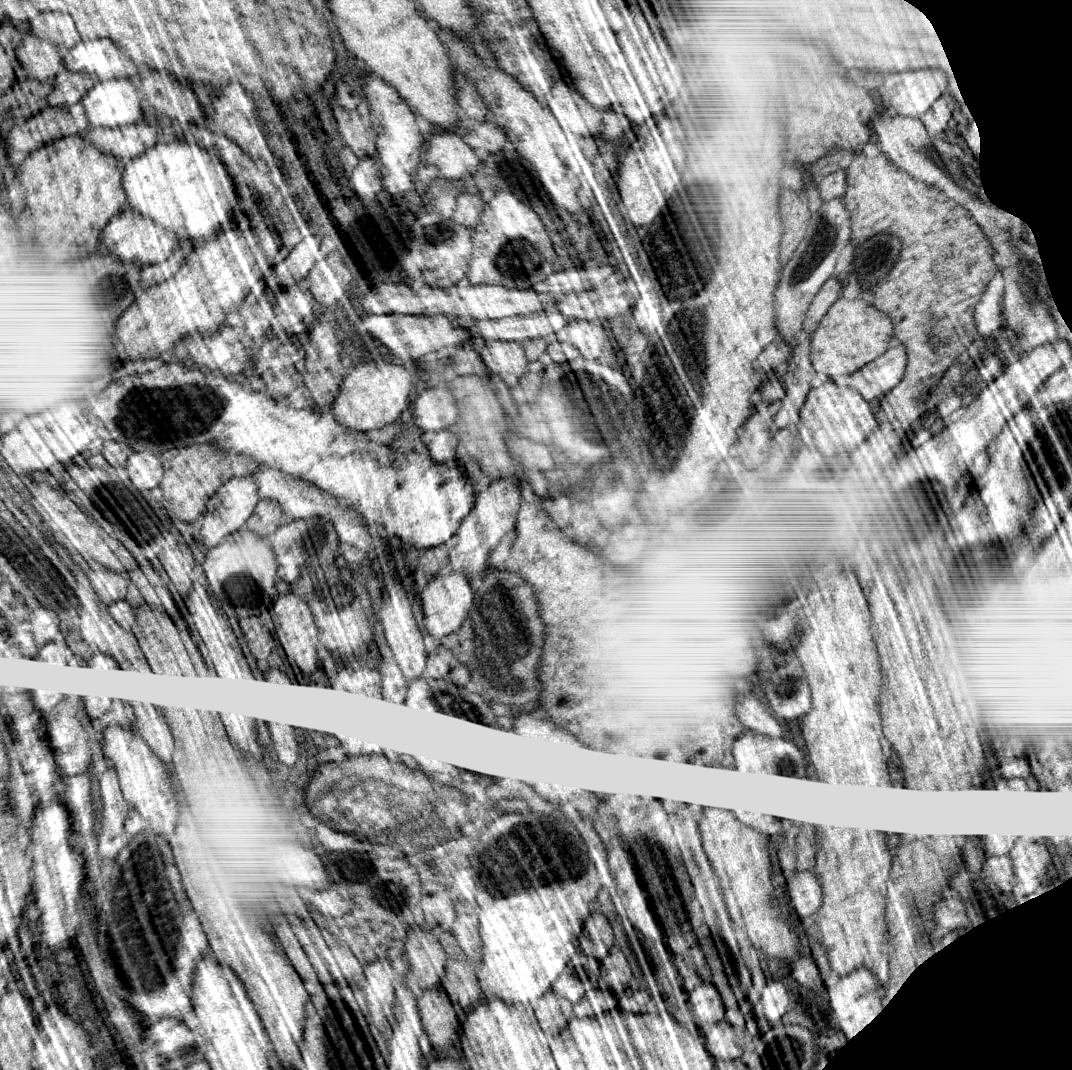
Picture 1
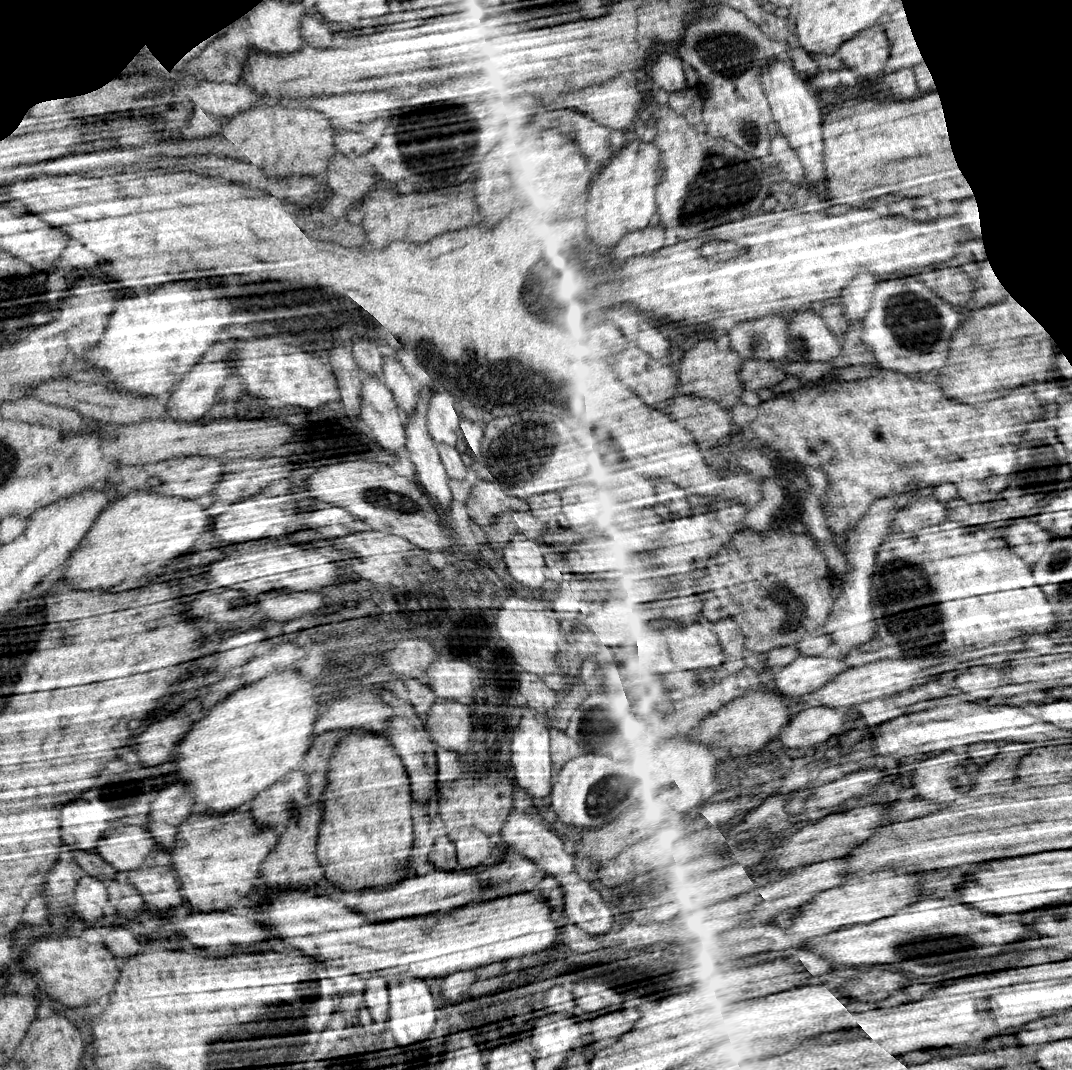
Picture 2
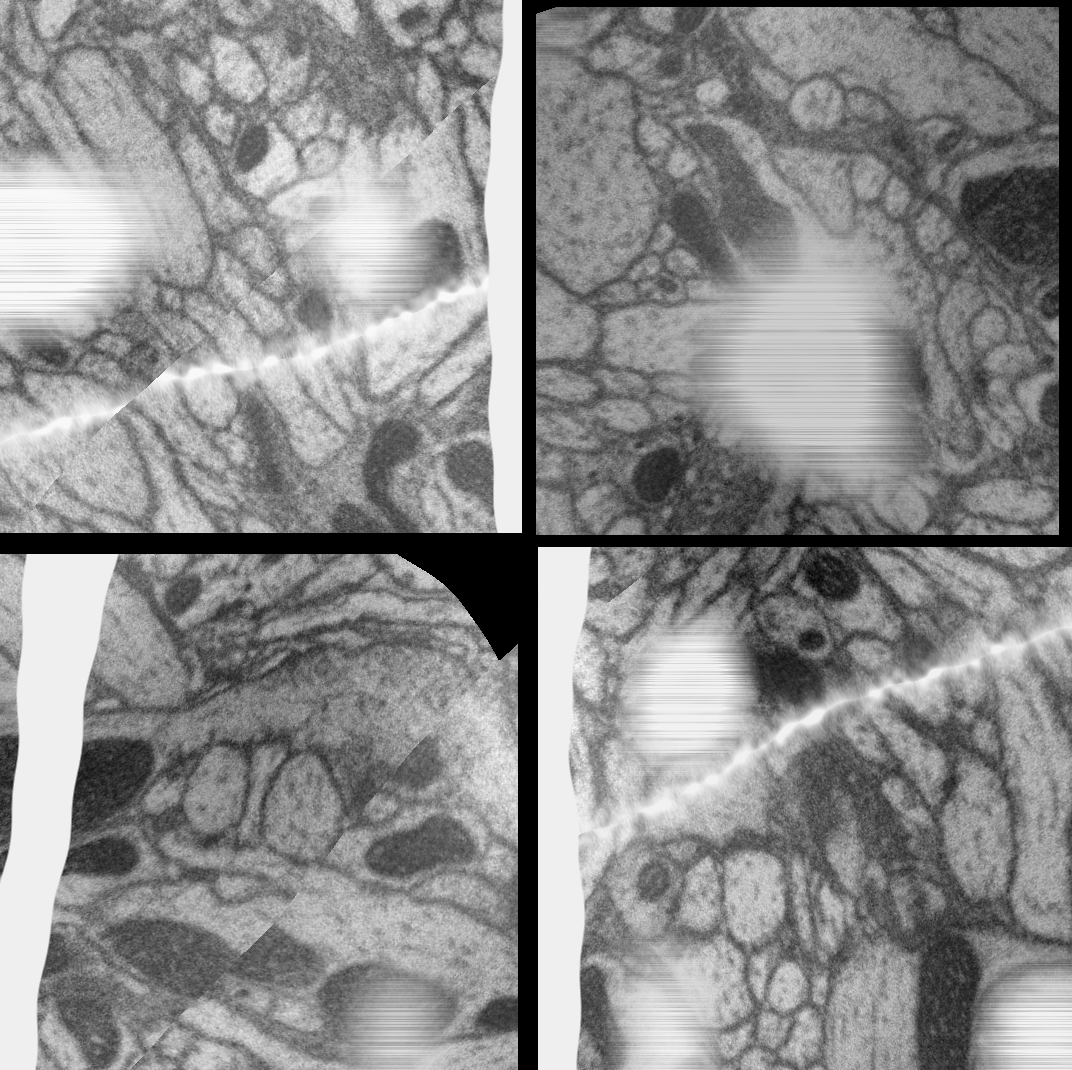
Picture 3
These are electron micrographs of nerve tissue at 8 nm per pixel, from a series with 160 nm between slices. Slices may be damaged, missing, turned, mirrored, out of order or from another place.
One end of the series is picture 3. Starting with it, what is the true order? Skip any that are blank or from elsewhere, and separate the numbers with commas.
3, 1, 2

